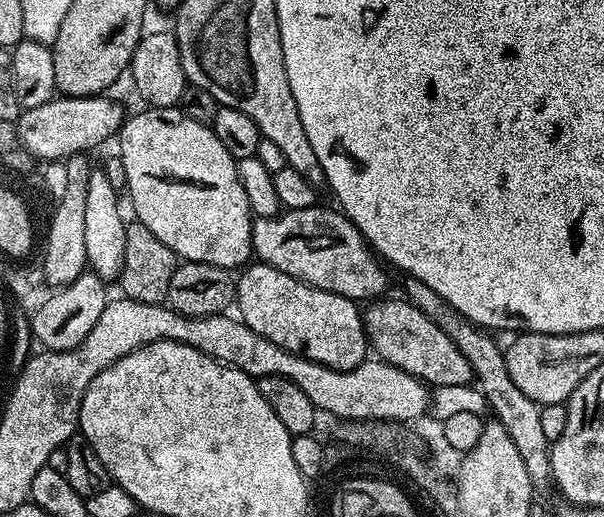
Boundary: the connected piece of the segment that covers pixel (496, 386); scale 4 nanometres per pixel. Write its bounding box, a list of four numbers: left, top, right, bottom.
[405,276,552,495]

